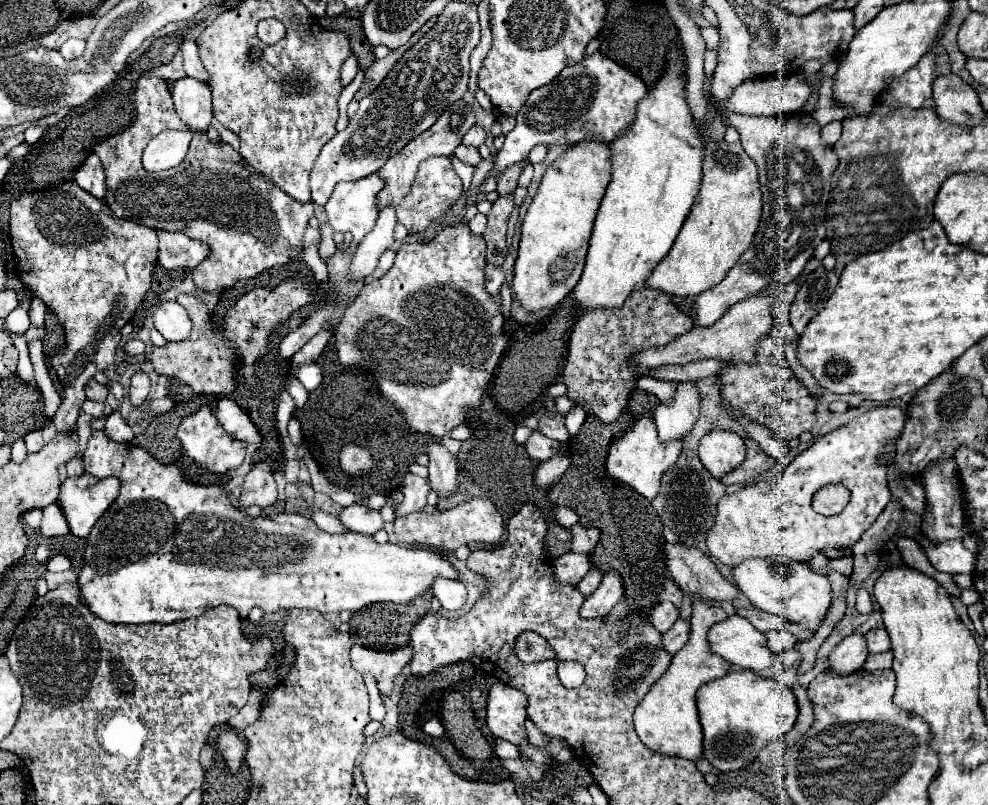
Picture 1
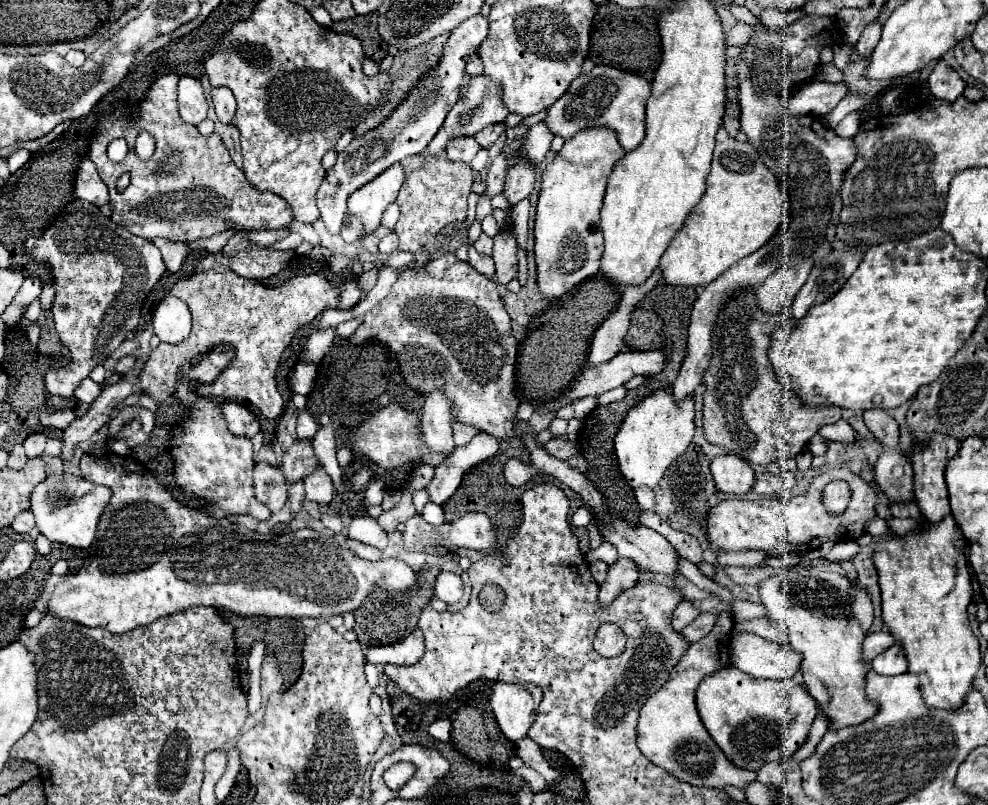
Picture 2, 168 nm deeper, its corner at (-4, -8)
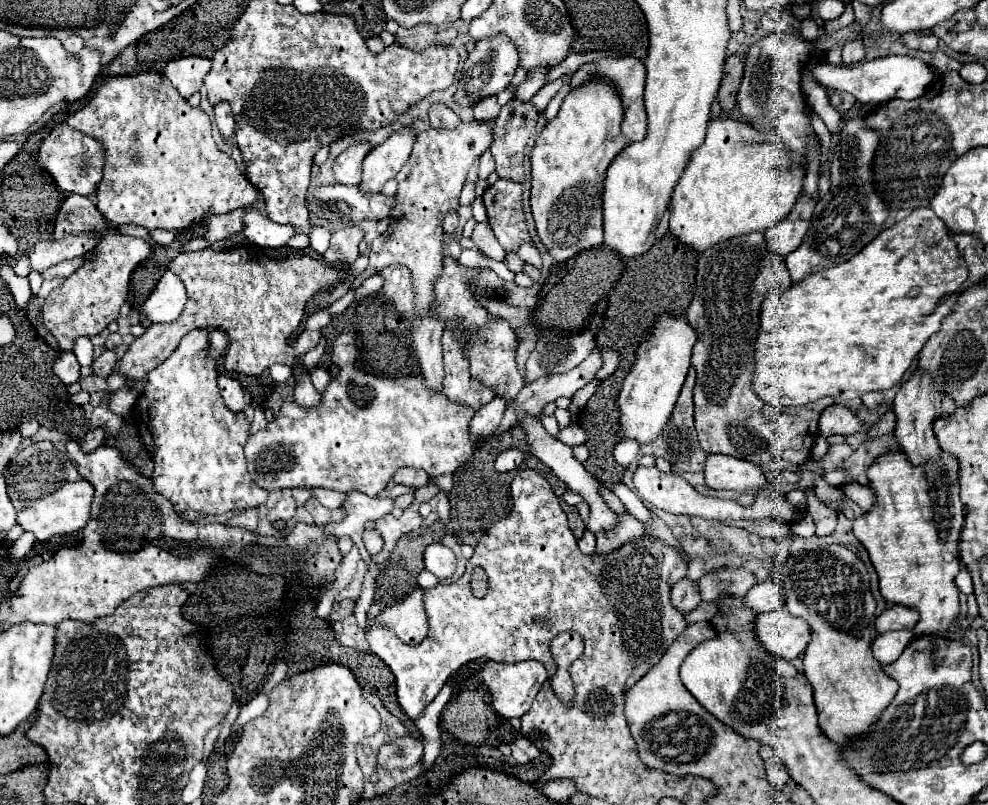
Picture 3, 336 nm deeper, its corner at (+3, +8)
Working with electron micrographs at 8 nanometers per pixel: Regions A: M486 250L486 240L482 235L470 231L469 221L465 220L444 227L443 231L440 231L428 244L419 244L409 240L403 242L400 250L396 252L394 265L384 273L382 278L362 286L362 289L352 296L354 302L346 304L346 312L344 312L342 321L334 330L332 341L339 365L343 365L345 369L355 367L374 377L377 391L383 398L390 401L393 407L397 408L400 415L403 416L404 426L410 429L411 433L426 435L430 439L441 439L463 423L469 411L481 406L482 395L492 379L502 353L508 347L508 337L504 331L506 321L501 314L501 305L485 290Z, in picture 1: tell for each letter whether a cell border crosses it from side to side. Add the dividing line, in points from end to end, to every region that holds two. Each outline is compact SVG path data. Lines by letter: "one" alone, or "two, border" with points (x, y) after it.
A: one

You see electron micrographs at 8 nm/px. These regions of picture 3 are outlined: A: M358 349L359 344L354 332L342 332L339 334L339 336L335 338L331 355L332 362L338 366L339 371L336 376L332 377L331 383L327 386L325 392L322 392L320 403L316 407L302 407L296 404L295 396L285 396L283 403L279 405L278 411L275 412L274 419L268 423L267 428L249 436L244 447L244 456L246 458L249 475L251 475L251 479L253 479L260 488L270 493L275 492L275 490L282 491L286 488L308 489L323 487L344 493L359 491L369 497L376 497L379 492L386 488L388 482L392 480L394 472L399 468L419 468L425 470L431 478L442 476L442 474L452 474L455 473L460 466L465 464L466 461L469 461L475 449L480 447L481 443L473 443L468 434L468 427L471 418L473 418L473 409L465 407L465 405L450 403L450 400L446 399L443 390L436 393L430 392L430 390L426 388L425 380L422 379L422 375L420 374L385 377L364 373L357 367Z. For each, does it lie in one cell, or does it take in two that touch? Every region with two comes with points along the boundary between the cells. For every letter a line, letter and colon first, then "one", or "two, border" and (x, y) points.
A: one

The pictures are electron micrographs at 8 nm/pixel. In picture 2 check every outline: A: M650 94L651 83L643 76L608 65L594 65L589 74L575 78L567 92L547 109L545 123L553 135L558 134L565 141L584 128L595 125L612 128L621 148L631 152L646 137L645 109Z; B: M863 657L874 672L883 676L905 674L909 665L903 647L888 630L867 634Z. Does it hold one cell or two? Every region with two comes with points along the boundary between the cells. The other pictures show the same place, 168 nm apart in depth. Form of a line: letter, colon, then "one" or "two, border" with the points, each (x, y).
A: one
B: two, border (899, 644), (891, 645), (878, 653), (870, 663)

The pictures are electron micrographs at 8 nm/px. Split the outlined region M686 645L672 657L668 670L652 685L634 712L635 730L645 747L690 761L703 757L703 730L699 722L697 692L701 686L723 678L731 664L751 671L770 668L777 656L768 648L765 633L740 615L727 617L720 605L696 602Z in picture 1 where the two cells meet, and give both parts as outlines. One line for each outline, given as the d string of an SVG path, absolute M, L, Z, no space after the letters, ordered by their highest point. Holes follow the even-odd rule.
M696 602L690 619L690 634L686 645L672 657L668 670L652 685L634 712L635 730L645 747L664 755L679 756L690 761L703 757L703 730L699 722L697 692L701 686L723 678L731 664L709 651L707 632L716 622L727 617L720 605Z
M740 615L713 624L707 632L707 642L709 651L742 669L764 671L778 659L768 648L765 633Z

